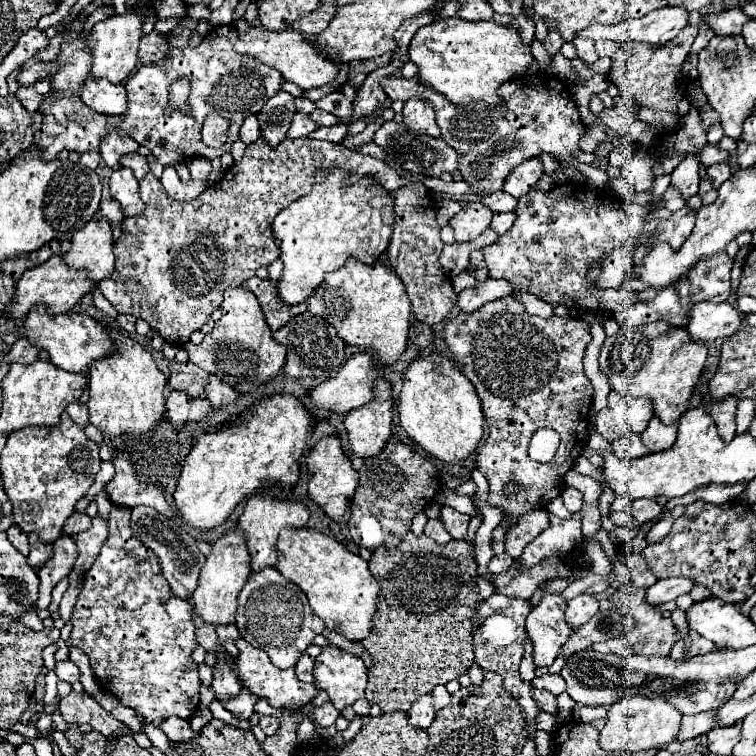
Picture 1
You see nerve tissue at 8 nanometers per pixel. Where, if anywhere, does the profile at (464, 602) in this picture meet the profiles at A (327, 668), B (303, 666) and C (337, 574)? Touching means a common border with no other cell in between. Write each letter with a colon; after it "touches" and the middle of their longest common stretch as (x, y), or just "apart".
A: touches (366, 683)
B: apart
C: touches (376, 601)

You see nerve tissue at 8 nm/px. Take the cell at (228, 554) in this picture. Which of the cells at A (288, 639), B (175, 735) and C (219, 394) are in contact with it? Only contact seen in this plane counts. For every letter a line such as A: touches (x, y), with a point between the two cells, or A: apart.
A: touches (237, 597)
B: apart
C: apart

